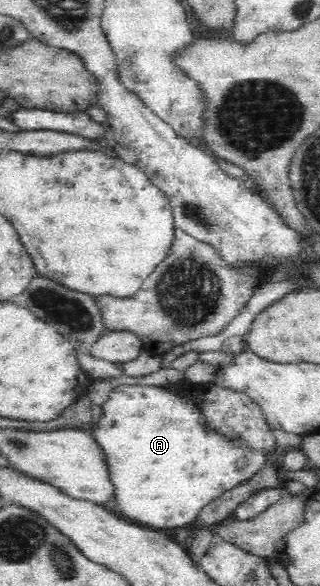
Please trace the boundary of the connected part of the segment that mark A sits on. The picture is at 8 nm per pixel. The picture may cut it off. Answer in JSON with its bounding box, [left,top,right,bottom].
[90,384,271,529]

